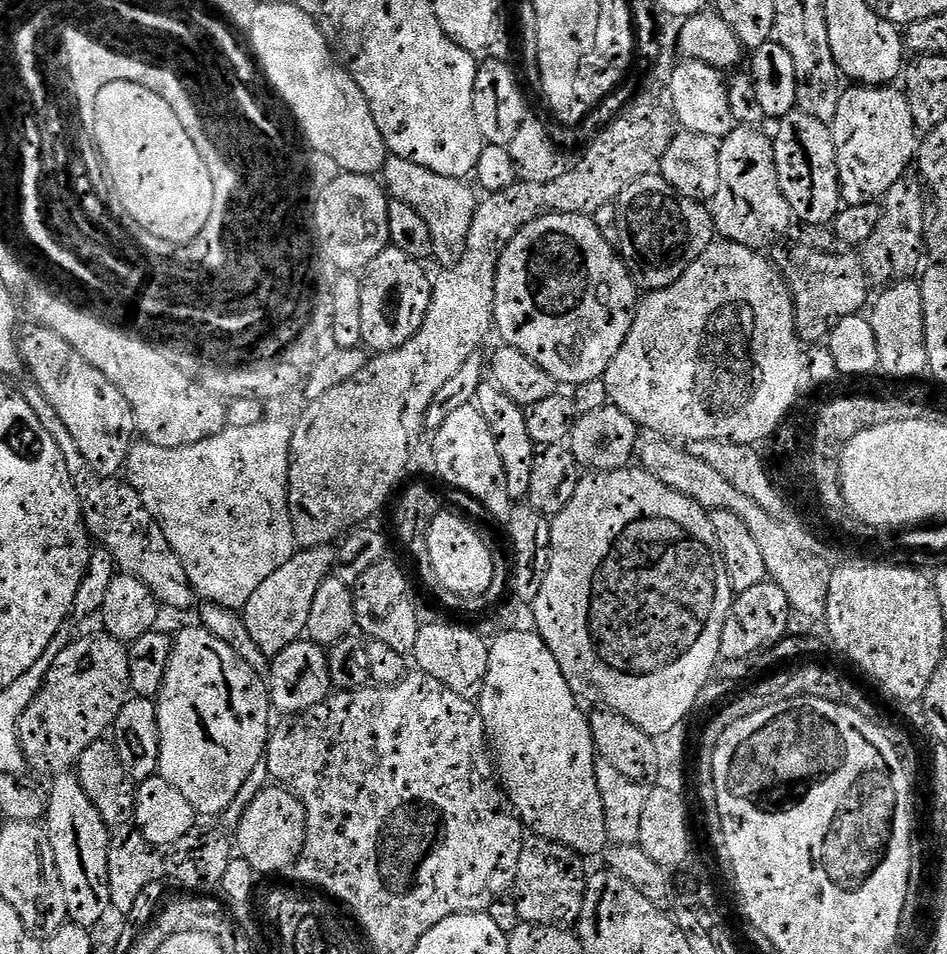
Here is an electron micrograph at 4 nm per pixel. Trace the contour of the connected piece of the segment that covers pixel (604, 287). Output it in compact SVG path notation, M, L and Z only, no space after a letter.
M554 213L550 216L540 216L534 222L526 225L508 243L498 262L498 270L496 271L496 285L494 286L495 331L498 336L500 332L501 338L504 339L501 341L507 347L522 350L522 354L526 354L526 358L530 358L530 362L538 362L538 366L542 366L542 370L546 370L546 374L554 377L557 385L560 386L564 386L564 384L588 384L591 380L599 381L603 377L605 370L610 366L610 362L614 362L614 354L618 354L618 350L622 350L622 342L626 342L626 338L630 334L632 318L636 315L638 307L638 295L636 296L638 284L635 279L632 281L633 273L624 265L617 249L613 245L613 249L608 245L607 238L600 233L600 228L594 220L591 215L578 213Z

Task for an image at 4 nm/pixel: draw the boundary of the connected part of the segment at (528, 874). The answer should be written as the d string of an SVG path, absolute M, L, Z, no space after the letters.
M529 835L524 841L522 858L518 858L518 874L514 885L516 912L525 924L541 924L547 928L575 925L584 905L584 892L588 888L585 861L580 853L553 840Z

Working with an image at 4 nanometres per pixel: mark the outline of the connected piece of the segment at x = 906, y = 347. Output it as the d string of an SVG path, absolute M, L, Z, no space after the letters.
M909 278L897 281L883 289L876 306L870 313L879 348L879 367L894 378L916 378L926 374L929 362L927 340L925 338L925 312L923 292L919 281Z

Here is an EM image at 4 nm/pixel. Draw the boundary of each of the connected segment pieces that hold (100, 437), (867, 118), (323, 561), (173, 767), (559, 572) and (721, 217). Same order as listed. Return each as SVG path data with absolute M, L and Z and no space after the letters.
M28 322L28 325L21 327L21 330L18 334L18 343L20 346L20 354L23 363L26 368L29 368L29 375L31 379L38 385L40 390L42 390L44 396L48 398L48 401L51 402L54 409L60 415L61 419L64 421L64 424L68 427L68 430L71 432L72 437L74 437L74 441L76 441L76 445L80 447L80 452L86 458L86 462L89 468L93 469L97 475L104 478L113 478L117 477L127 465L127 460L129 456L129 451L132 449L133 443L136 438L136 419L133 414L133 407L130 406L129 402L126 400L126 396L122 394L120 390L97 367L91 366L90 362L86 361L82 355L78 354L76 350L60 334L55 334L54 330L50 330L48 327L44 327L35 322Z
M856 86L842 105L844 133L839 133L840 198L847 206L866 206L883 201L885 194L913 167L922 136L916 127L907 91L896 86Z
M329 545L297 551L285 566L276 570L258 586L253 597L242 609L247 630L256 646L268 657L278 655L305 635L314 597L325 578L331 575L335 567L336 553Z
M203 626L184 628L174 636L164 684L154 701L160 736L159 776L170 782L170 786L174 786L174 790L178 790L178 794L182 794L201 817L219 817L230 802L234 802L247 776L254 766L261 764L268 751L268 719L274 716L274 709L268 699L266 680Z
M627 466L610 472L593 471L591 474L581 475L578 490L574 490L574 498L570 498L570 502L566 502L563 510L551 521L552 549L548 559L546 582L542 582L542 590L538 590L538 598L535 604L531 605L530 612L536 615L535 631L539 632L546 642L550 654L554 654L572 693L581 701L589 700L592 706L618 713L653 737L656 734L668 733L669 729L673 729L673 725L689 719L688 715L691 714L696 699L703 694L708 679L717 671L718 661L721 659L720 639L732 611L734 593L724 555L714 534L711 515L698 502L664 485L643 467L634 467Z
M736 126L722 140L720 189L714 201L714 219L716 231L723 239L733 240L747 248L768 250L789 234L794 224L794 213L778 182L773 137L763 136L760 132L759 127Z

